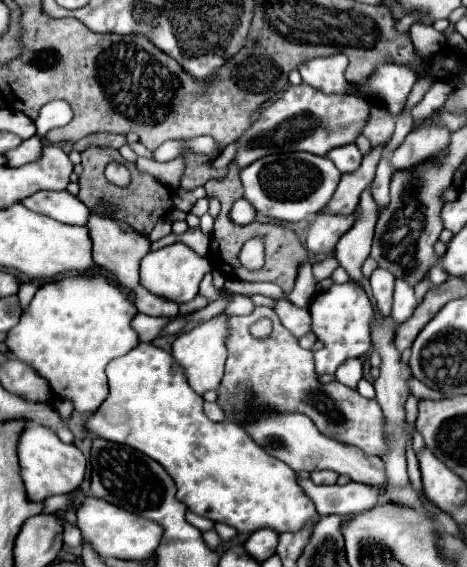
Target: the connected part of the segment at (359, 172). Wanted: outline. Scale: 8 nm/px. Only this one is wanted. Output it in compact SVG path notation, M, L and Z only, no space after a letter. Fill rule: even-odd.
M374 146L364 158L360 168L356 168L354 172L342 174L340 184L336 194L332 196L332 200L328 202L324 212L330 214L350 214L356 210L360 194L364 188L368 188L368 184L374 180L374 172L376 172L376 164L382 156L382 146Z

